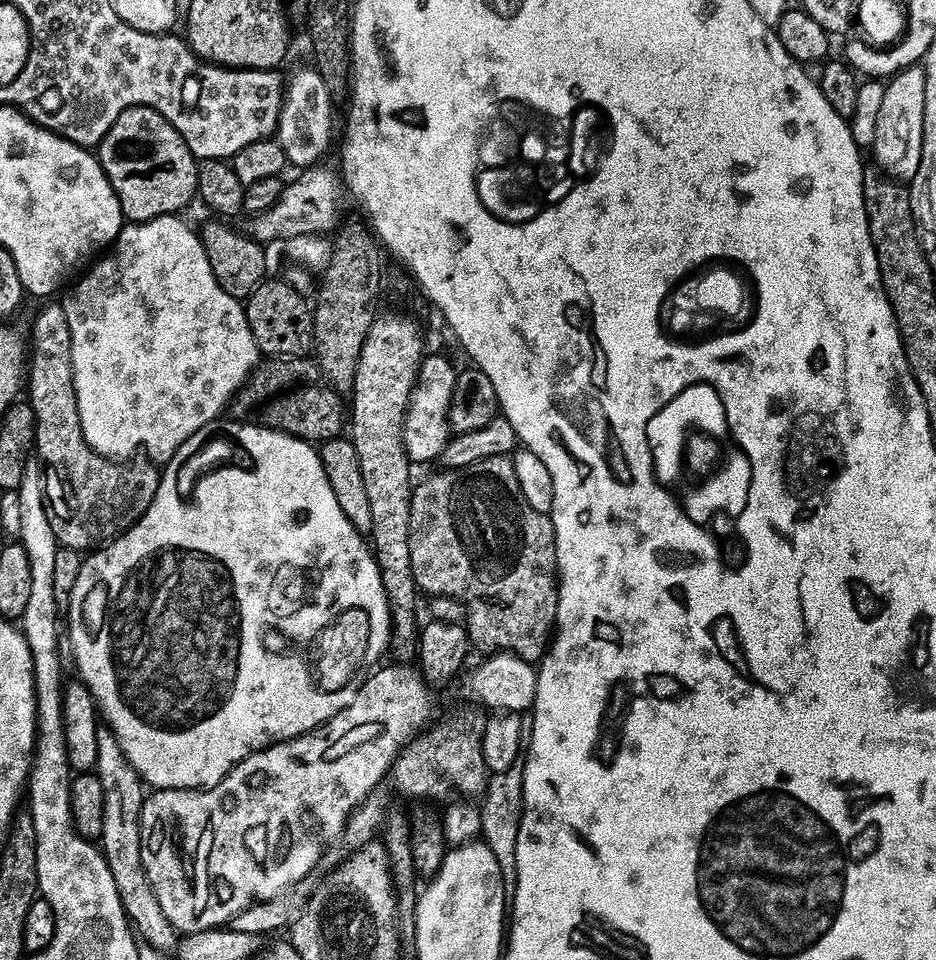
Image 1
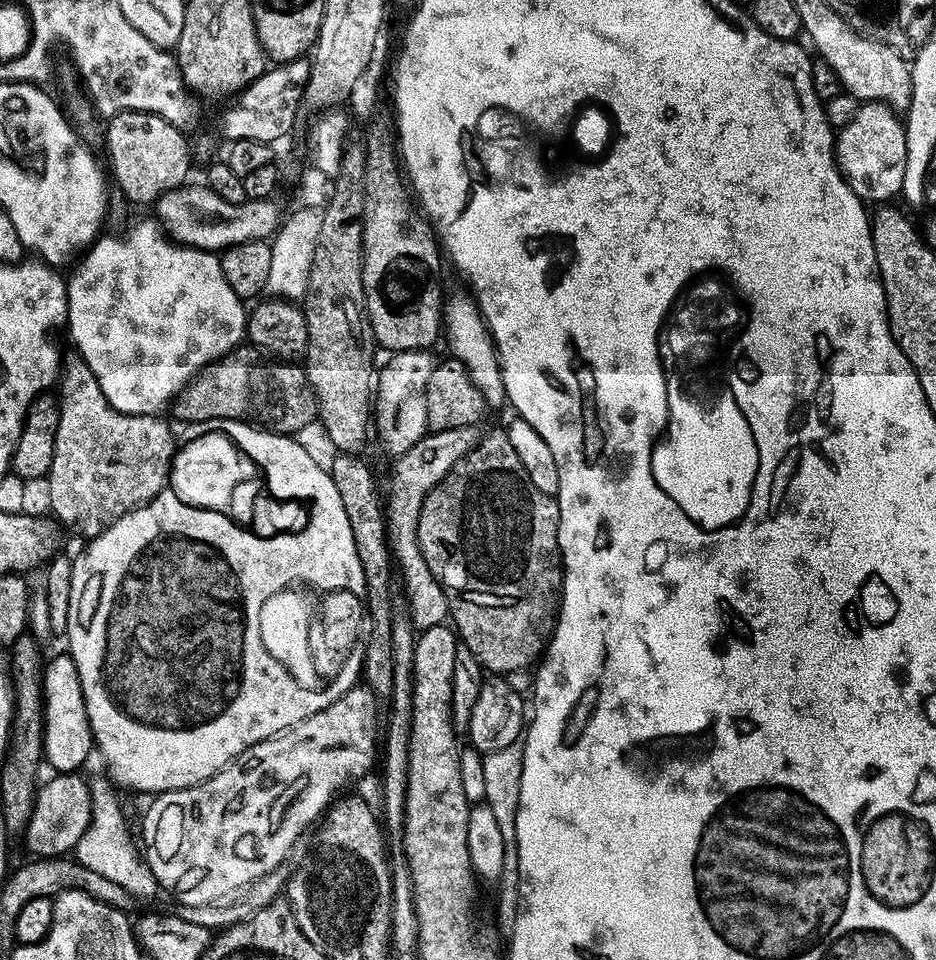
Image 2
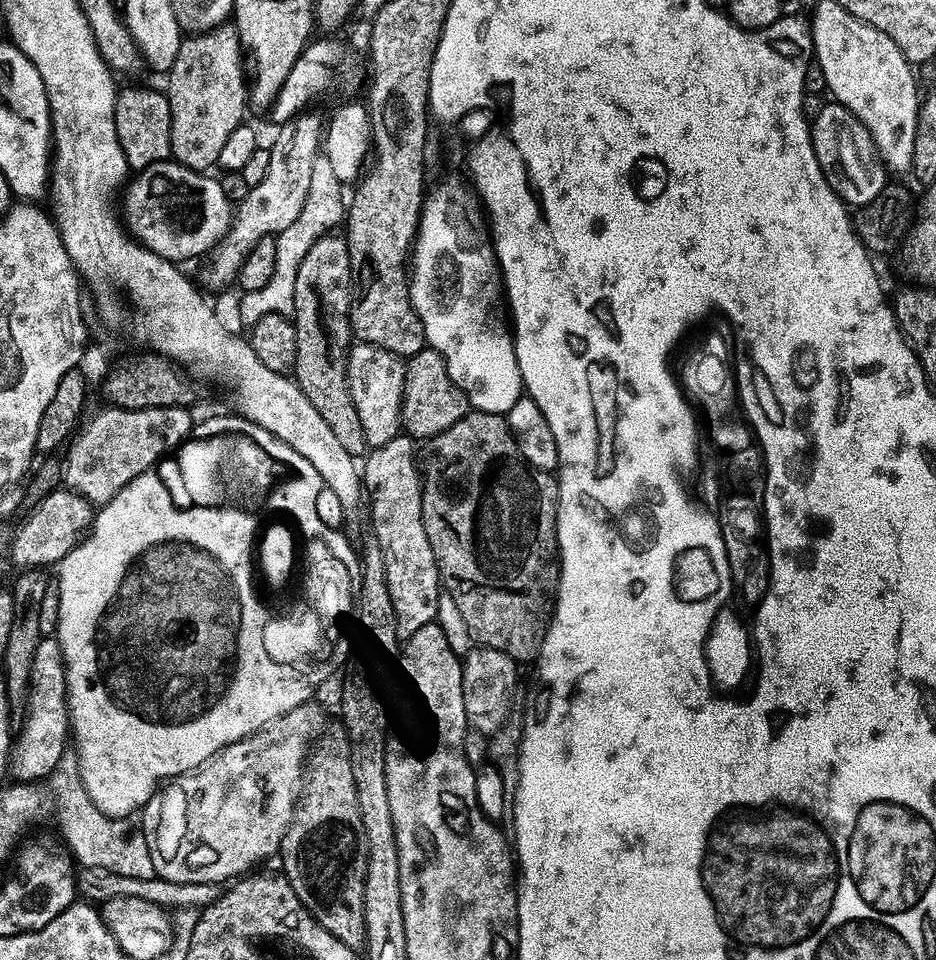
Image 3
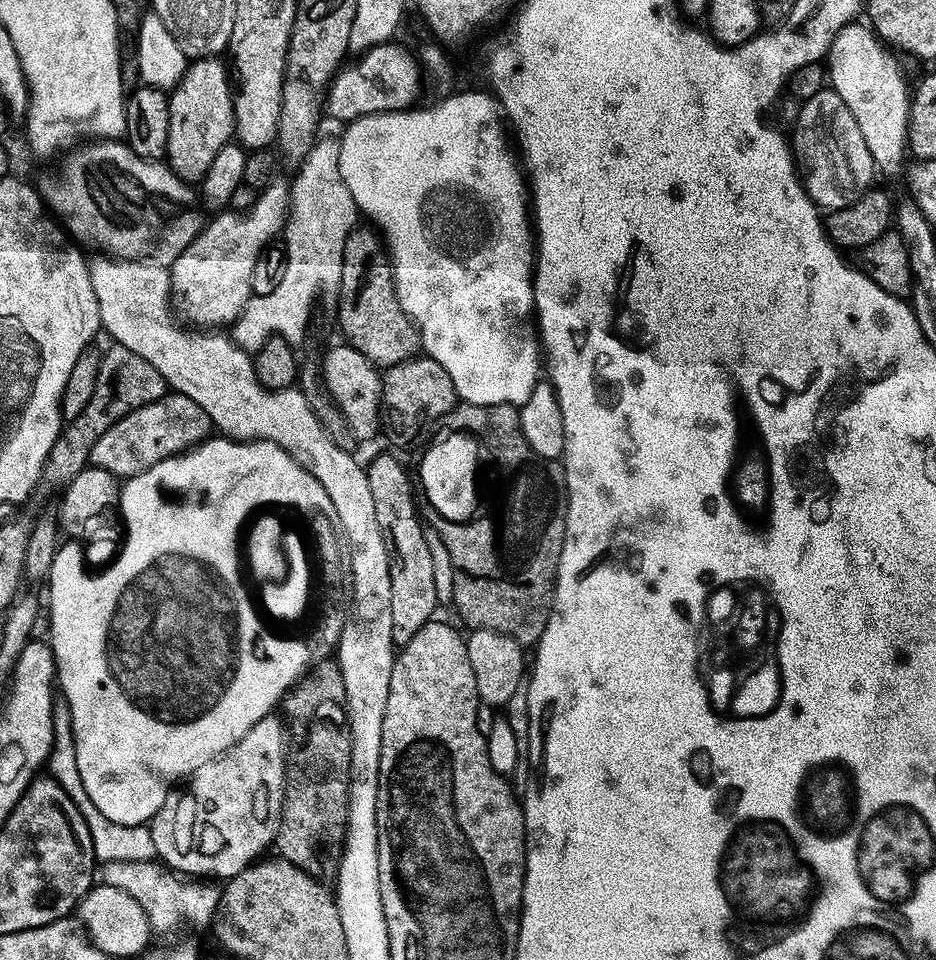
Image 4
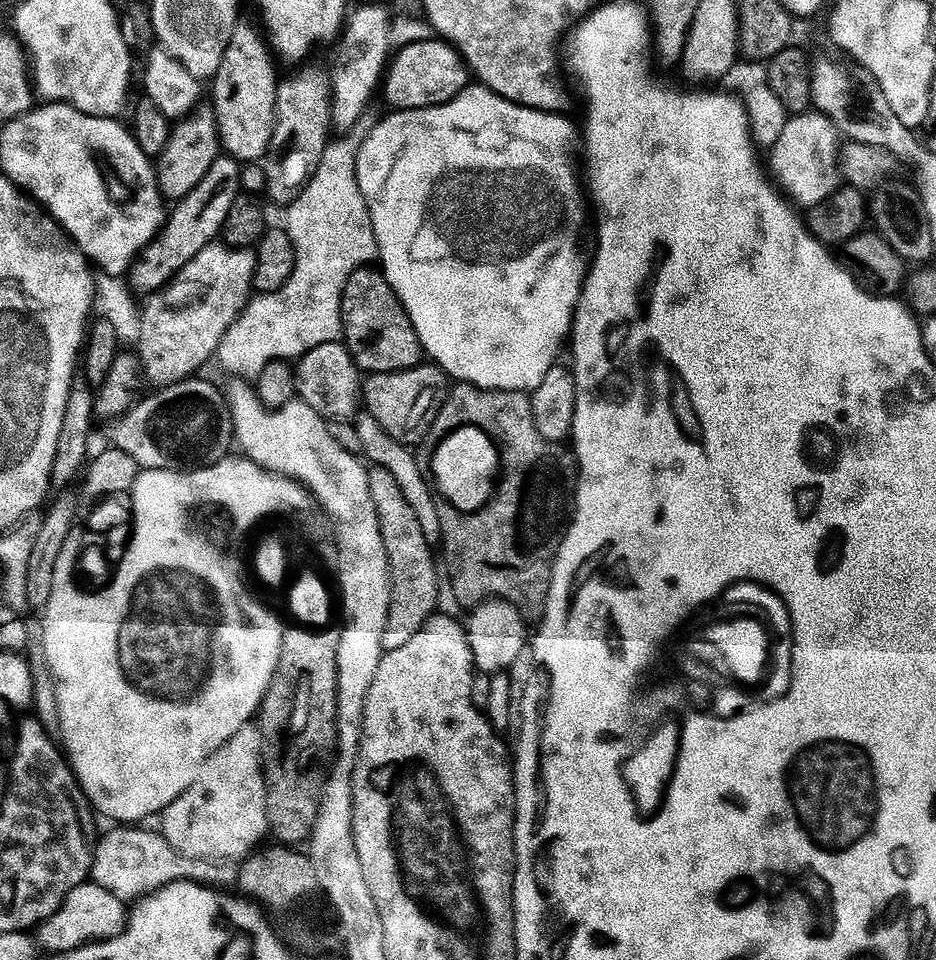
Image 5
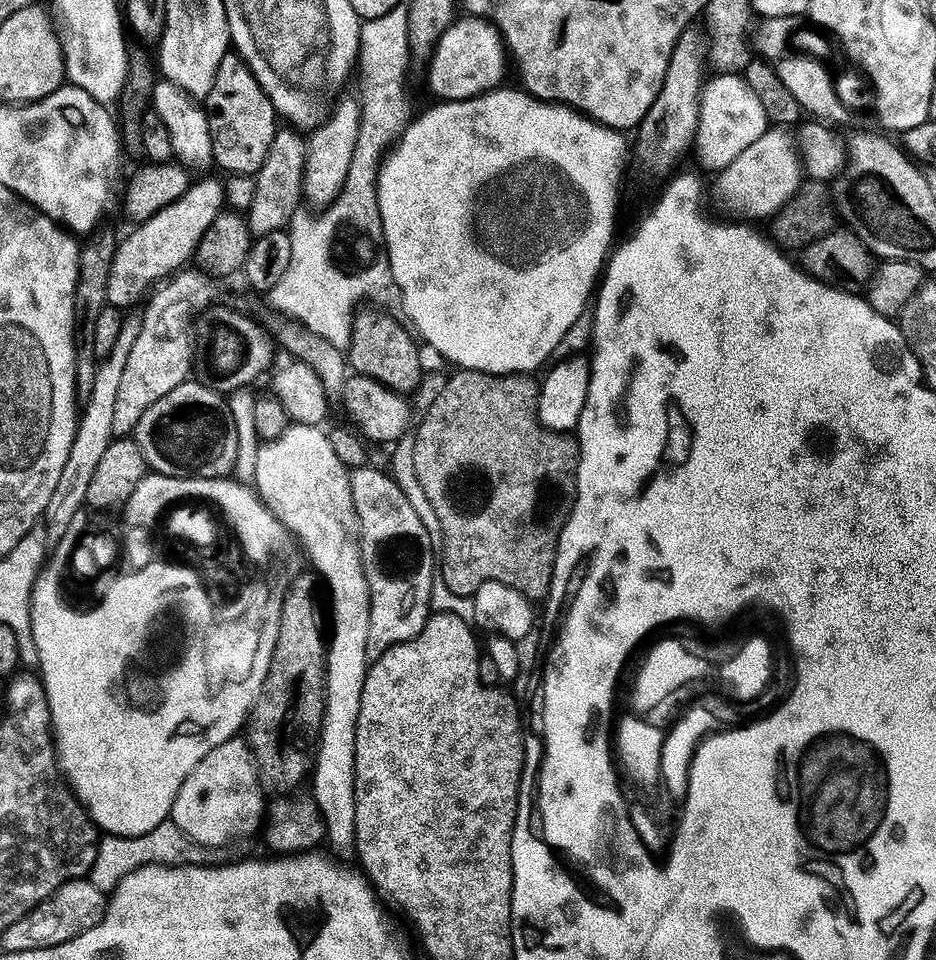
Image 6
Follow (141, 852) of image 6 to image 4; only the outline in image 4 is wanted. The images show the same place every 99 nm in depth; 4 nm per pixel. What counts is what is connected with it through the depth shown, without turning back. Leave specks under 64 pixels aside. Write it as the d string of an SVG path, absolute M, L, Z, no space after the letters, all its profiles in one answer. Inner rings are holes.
M155 859L146 861L110 861L99 869L98 876L103 883L110 886L118 886L118 890L126 890L126 894L130 894L130 898L134 898L134 902L138 902L138 906L142 906L142 910L148 919L149 929L153 933L161 932L164 936L174 935L179 930L180 923L211 925L216 914L216 908L220 905L221 889L212 885L215 883L201 882L196 878L185 878L183 875L169 870L163 863L157 862Z

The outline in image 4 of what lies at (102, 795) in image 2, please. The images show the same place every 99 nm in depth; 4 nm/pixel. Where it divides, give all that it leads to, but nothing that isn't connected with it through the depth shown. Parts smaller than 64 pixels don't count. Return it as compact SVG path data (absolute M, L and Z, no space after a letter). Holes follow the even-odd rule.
M62 696L57 697L52 703L52 721L54 722L54 742L51 754L48 757L47 769L51 775L75 802L81 810L86 824L90 828L91 841L94 842L96 857L103 863L110 861L146 861L157 857L154 846L153 834L147 825L122 826L121 823L111 822L94 805L82 785L82 776L78 771L77 746L73 736L73 716L67 700Z

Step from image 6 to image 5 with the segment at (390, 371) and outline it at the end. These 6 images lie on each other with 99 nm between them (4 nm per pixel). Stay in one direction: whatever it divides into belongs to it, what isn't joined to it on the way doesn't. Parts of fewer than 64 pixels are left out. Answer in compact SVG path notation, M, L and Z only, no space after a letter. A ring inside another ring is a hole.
M376 266L353 270L341 294L342 343L361 373L406 371L421 363L420 339L394 290Z

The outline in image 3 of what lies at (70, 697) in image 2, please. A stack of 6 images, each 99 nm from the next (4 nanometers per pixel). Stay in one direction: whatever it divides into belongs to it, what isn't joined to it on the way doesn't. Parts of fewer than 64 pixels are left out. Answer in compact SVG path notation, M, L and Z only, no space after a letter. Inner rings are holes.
M55 636L43 637L34 654L30 695L22 724L25 728L21 734L19 731L11 749L11 775L20 782L43 781L51 775L70 744L68 679L62 646Z

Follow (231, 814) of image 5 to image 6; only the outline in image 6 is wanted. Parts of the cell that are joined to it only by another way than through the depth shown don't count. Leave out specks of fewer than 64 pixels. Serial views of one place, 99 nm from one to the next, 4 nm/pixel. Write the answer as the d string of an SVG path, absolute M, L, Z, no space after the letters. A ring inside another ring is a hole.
M233 738L214 746L178 790L172 803L171 823L176 824L189 838L199 844L214 846L231 845L231 840L248 836L259 829L266 812L266 789L256 767L256 757L247 739Z

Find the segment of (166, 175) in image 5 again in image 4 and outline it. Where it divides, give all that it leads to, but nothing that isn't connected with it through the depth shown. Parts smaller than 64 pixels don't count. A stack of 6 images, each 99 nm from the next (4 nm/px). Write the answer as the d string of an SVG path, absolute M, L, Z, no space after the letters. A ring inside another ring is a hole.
M190 66L168 97L170 130L166 163L181 180L199 181L211 168L218 152L233 139L236 119L232 109L233 85L227 71L207 72Z

